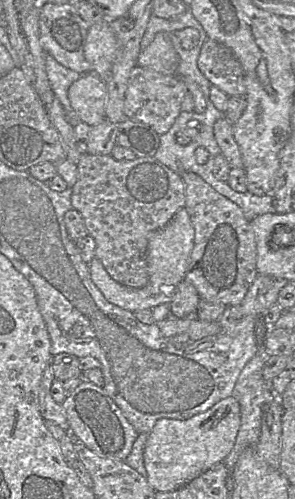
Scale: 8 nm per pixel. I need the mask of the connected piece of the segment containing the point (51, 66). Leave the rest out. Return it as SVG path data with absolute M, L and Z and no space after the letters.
M47 53L45 54L45 70L50 87L64 111L72 111L69 101L69 88L83 74L65 67Z

